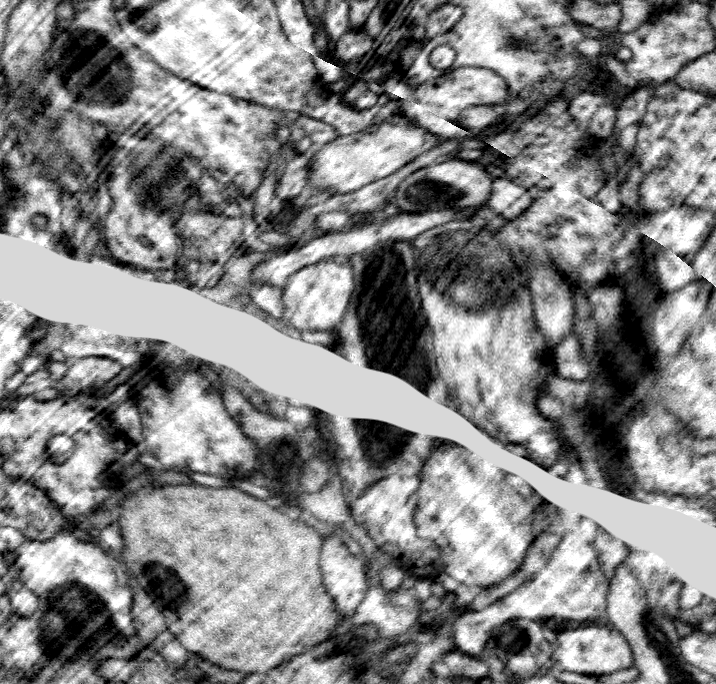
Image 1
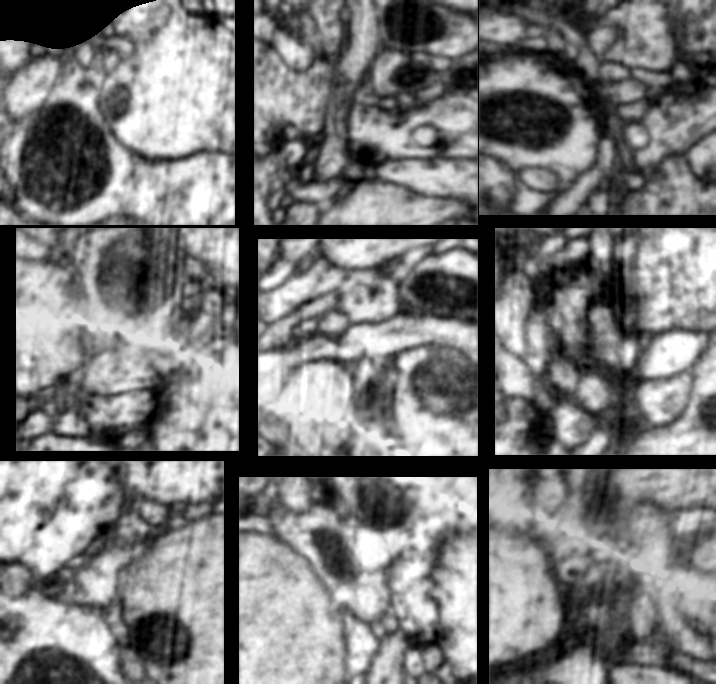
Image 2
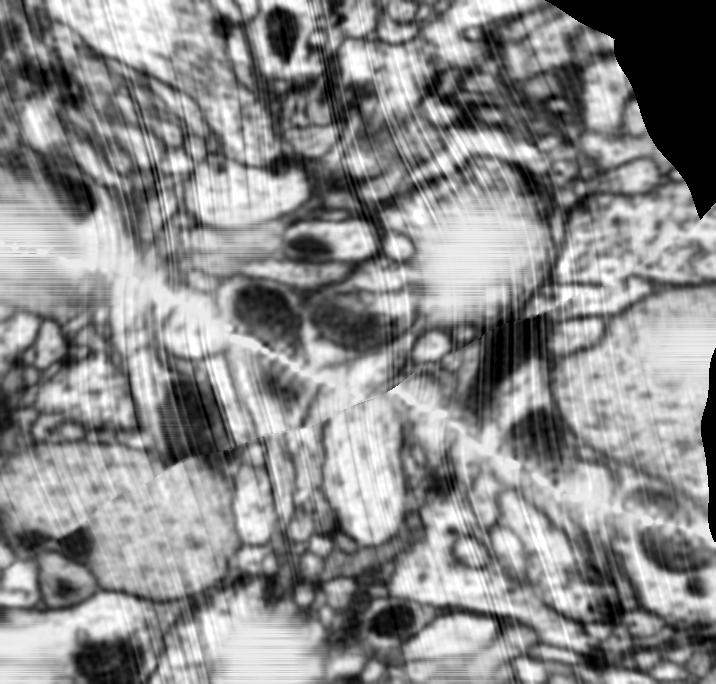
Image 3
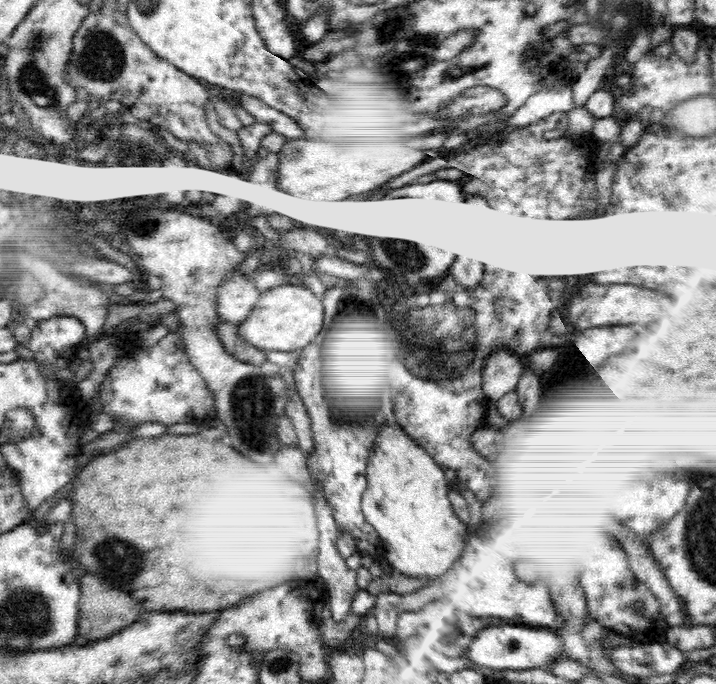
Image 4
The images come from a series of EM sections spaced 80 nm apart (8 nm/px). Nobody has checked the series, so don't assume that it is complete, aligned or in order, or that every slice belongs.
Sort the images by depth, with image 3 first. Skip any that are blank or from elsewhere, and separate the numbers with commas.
3, 4, 1, 2

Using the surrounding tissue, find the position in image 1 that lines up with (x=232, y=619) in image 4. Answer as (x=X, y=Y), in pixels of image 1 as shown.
(x=264, y=682)

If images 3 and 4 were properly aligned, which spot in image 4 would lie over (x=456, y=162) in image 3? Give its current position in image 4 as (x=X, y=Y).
(x=525, y=113)

